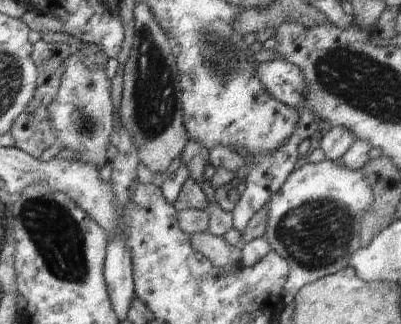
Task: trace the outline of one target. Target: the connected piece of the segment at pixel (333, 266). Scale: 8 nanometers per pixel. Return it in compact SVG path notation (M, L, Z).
M325 159L319 163L299 163L286 178L282 188L266 204L266 240L282 258L287 259L289 273L280 294L281 308L292 304L301 288L324 276L344 270L350 264L350 256L360 248L360 230L368 208L374 202L372 186L364 174L364 168L350 170L346 164Z

